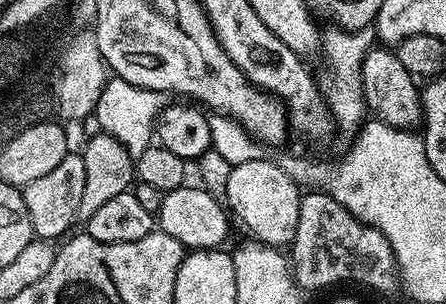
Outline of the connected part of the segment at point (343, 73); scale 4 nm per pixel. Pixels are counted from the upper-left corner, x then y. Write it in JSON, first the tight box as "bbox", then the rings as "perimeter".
{"bbox":[320,25,376,130],"perimeter":[[[365,25],[363,29],[340,29],[330,27],[320,37],[320,49],[330,56],[330,70],[326,78],[321,78],[322,98],[326,100],[328,112],[333,124],[342,129],[357,130],[363,124],[368,110],[362,89],[361,69],[366,53],[375,48],[376,34],[374,25]]]}

